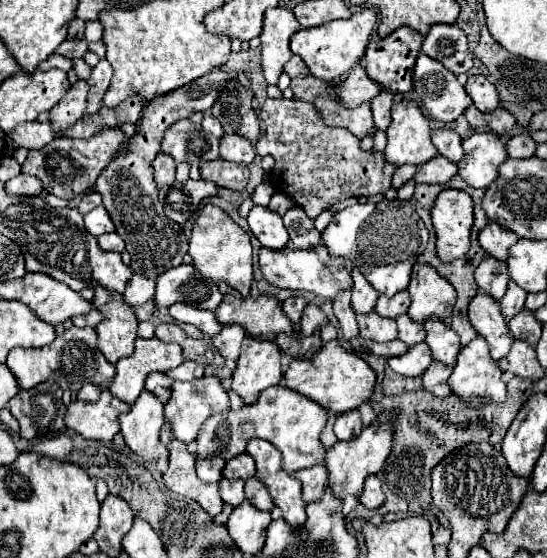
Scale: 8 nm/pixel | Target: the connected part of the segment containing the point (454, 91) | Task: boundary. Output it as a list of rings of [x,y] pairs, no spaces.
[[[426,54],[418,56],[414,68],[414,90],[434,120],[454,122],[472,104],[458,78]]]

